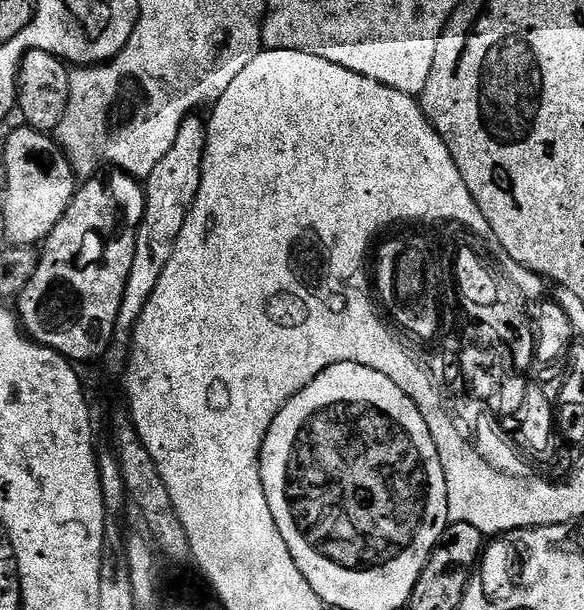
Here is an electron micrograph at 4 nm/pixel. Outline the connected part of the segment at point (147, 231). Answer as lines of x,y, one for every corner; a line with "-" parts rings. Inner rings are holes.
194,113
187,115
176,133
176,141
172,141
168,153
160,157
156,169
152,169
150,176
144,180
146,208
142,225
138,229
138,248
134,254
135,268
150,267
154,259
165,260
174,248
174,242
184,225
186,214
190,212
190,206
194,204
194,198
200,187
206,148
206,123
198,120
196,116

